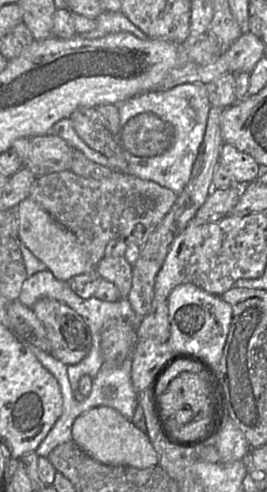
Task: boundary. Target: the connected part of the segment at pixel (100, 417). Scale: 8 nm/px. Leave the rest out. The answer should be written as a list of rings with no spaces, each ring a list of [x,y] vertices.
[[[98,406],[79,415],[72,425],[72,440],[94,460],[112,466],[147,469],[158,465],[156,451],[146,433],[120,412],[108,406]]]

